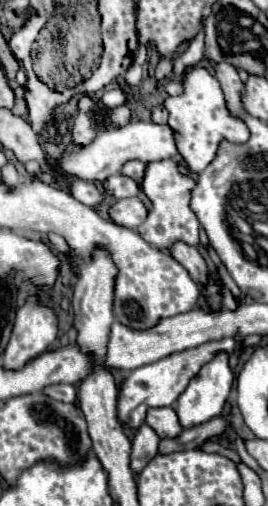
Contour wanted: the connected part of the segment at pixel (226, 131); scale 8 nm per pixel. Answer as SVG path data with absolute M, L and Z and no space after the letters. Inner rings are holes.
M195 66L183 76L183 94L167 96L163 106L169 112L169 128L175 134L175 144L191 172L203 172L209 162L215 160L219 152L219 144L229 140L233 144L245 144L249 140L249 128L243 118L233 116L225 104L225 96L219 80L209 68Z

